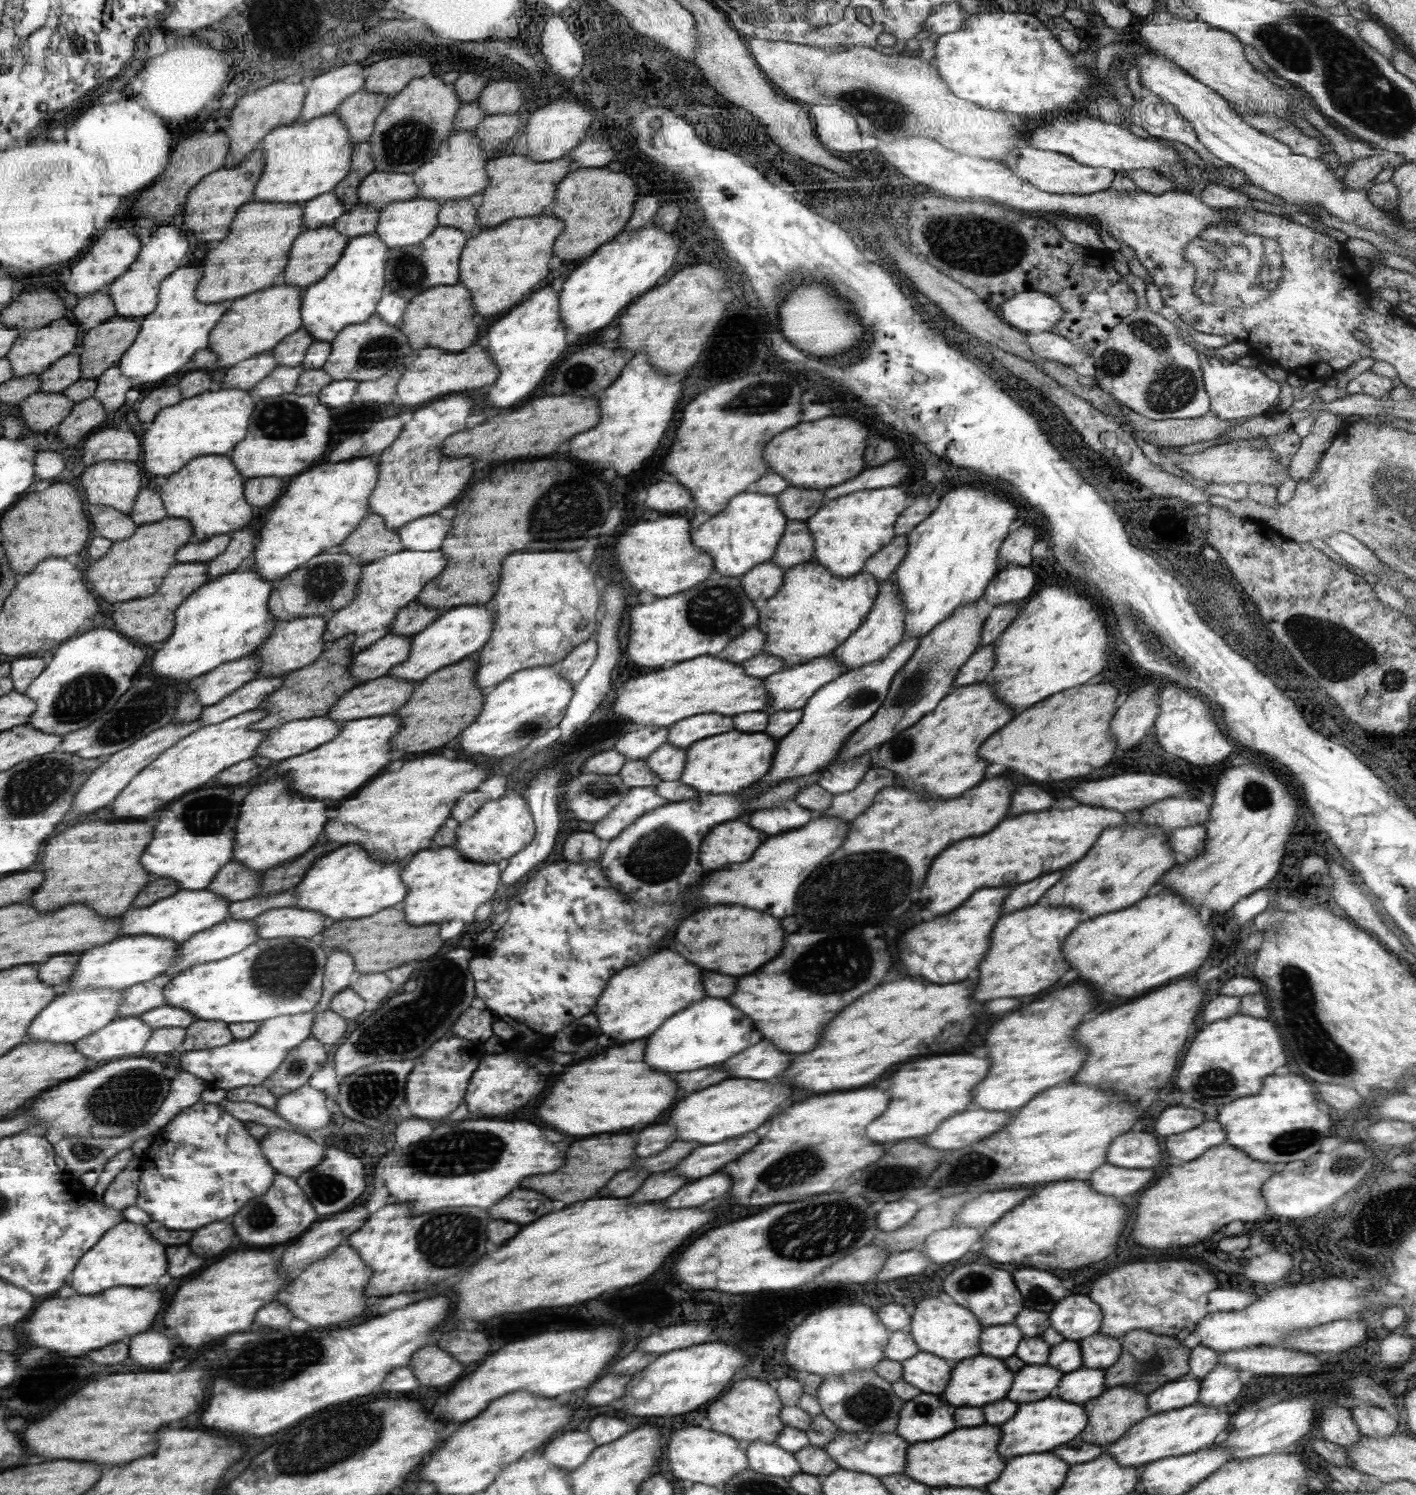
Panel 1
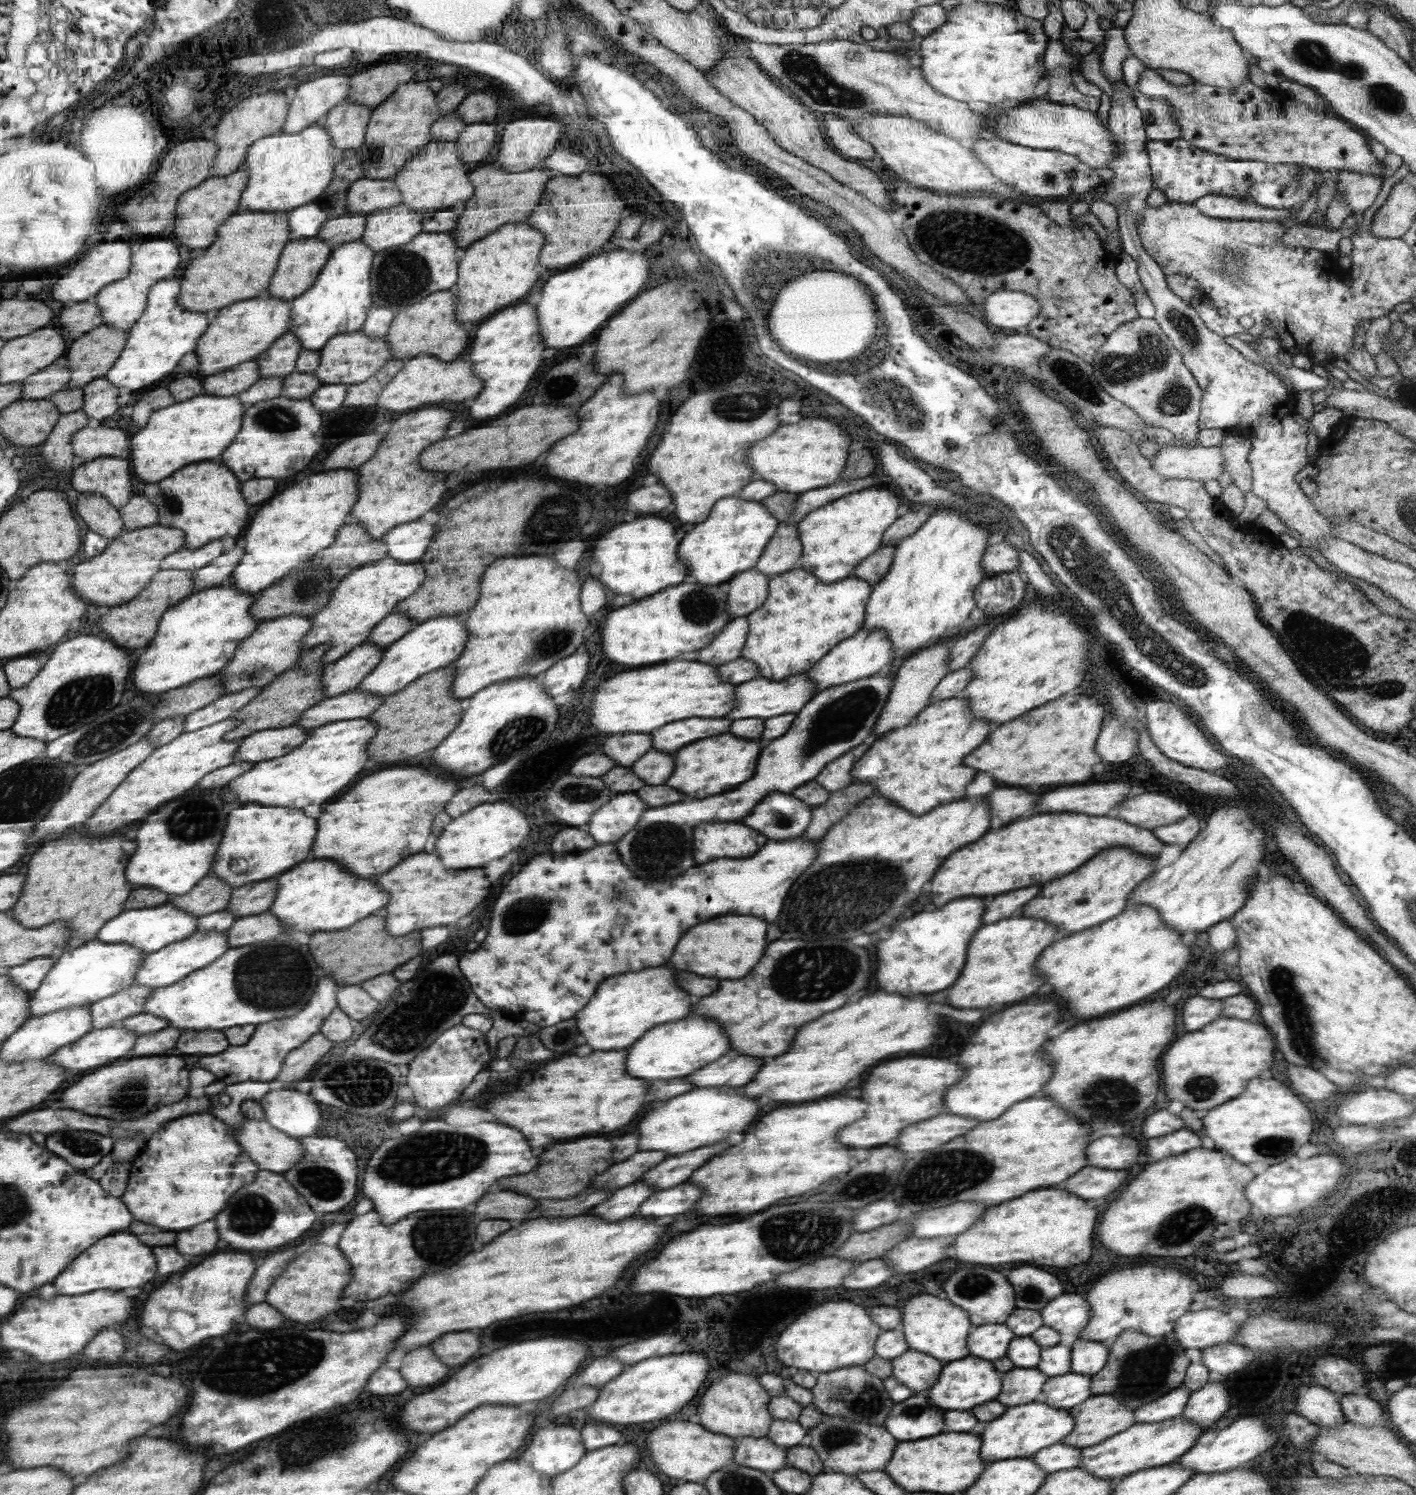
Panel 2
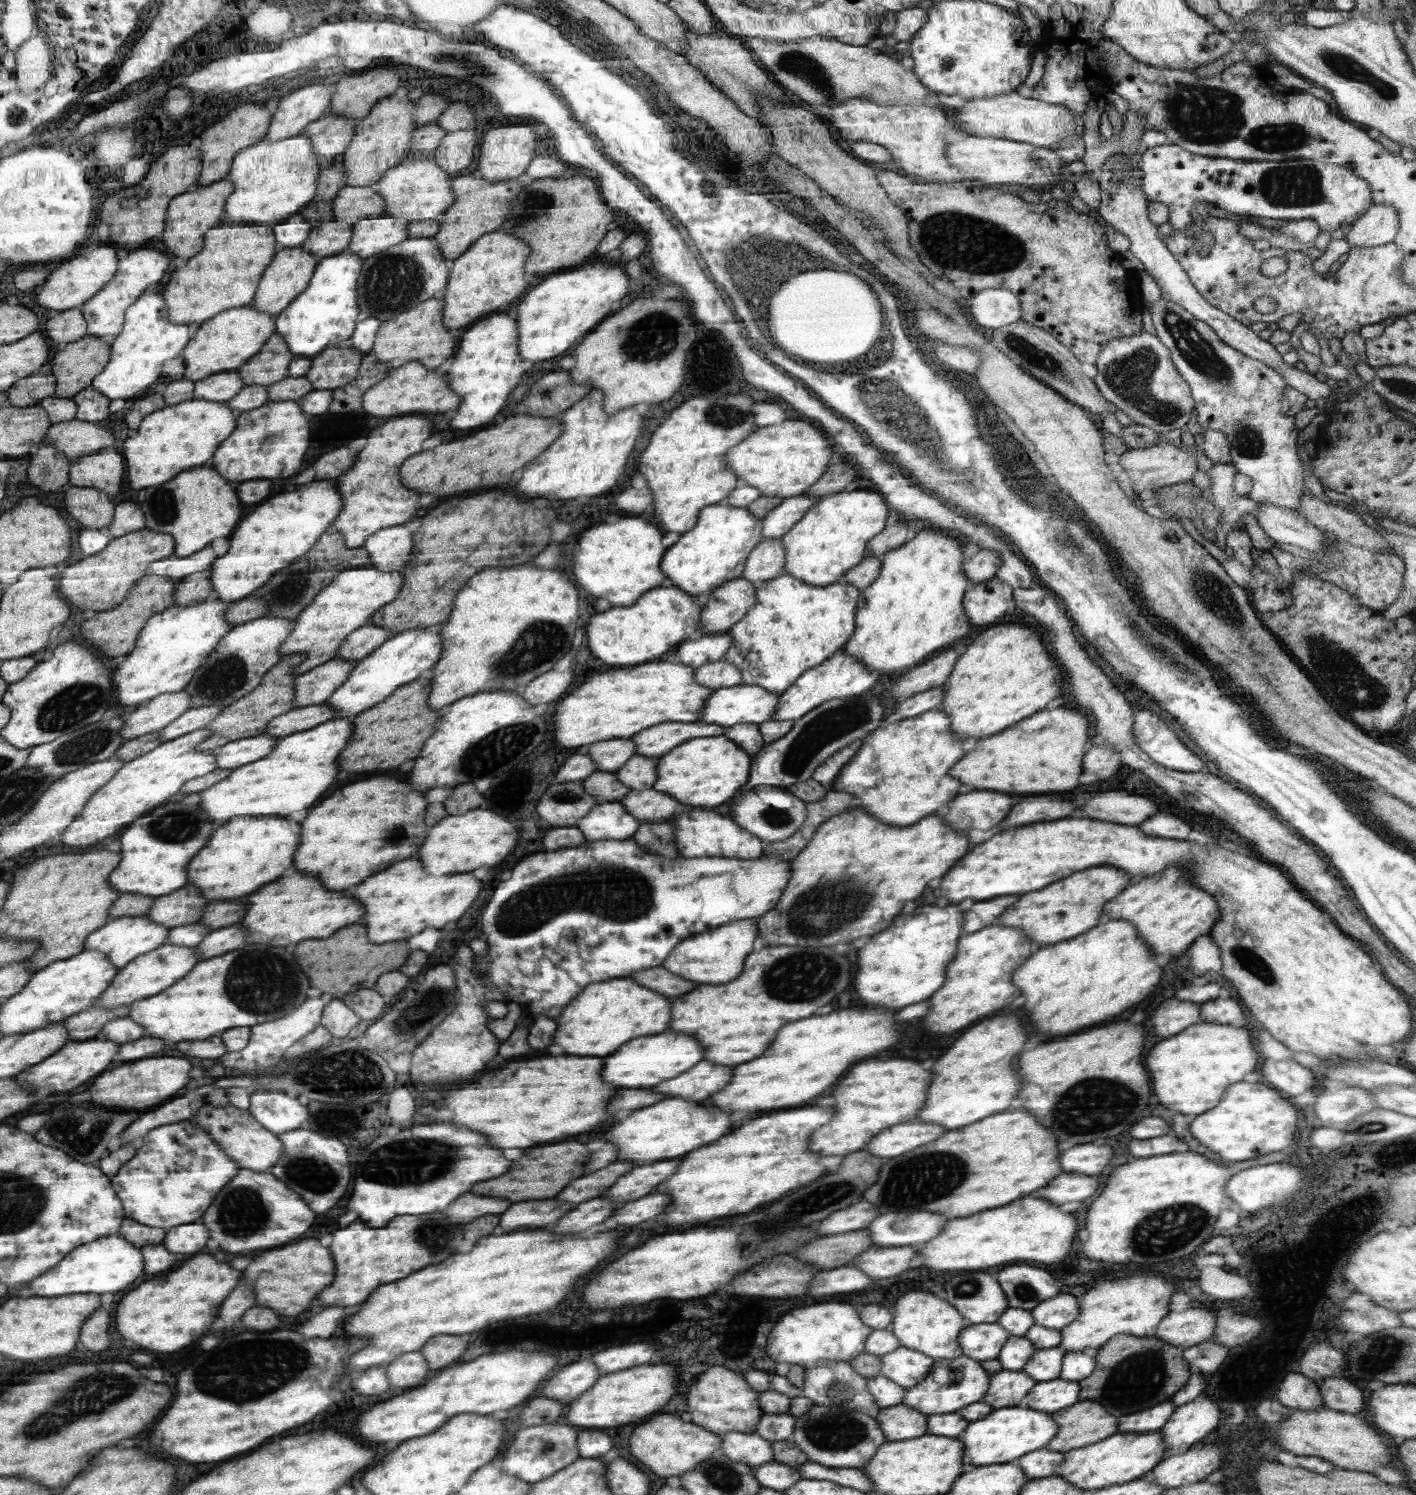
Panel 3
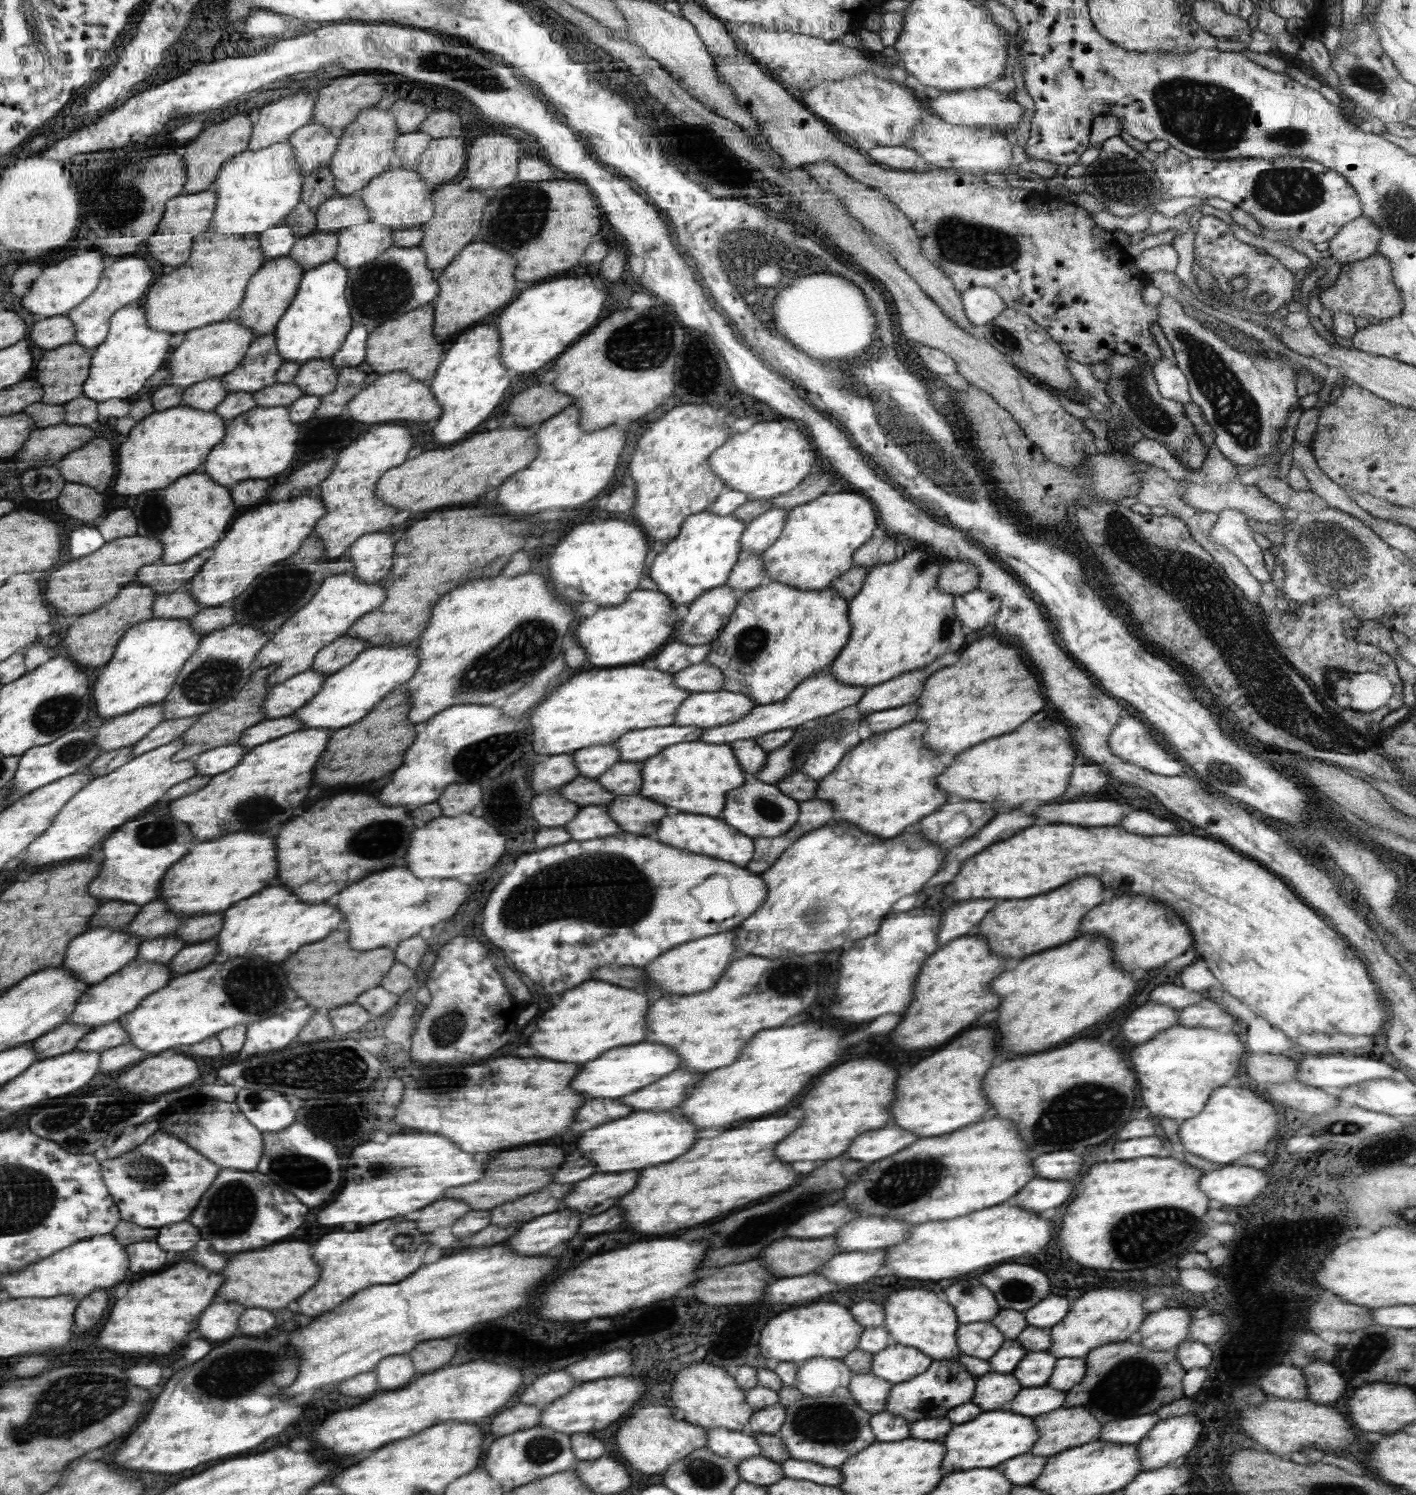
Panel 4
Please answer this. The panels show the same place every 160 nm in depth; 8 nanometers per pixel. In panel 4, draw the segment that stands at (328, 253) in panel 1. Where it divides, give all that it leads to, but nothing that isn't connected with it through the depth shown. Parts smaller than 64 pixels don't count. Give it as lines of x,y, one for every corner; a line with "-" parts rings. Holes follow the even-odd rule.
288,255
267,260
249,281
245,299
234,319
238,319
244,326
250,327
256,336
273,333
277,322
288,312
293,299
297,297
297,290
300,288
304,271
305,268
298,262
294,262

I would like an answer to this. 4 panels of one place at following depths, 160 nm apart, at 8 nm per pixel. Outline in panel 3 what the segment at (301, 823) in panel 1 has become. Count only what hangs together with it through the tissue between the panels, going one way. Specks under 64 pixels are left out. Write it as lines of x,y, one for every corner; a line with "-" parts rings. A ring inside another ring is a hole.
242,816
226,822
210,838
210,846
190,862
190,882
209,900
246,897
278,880
294,862
300,840
300,824
276,816

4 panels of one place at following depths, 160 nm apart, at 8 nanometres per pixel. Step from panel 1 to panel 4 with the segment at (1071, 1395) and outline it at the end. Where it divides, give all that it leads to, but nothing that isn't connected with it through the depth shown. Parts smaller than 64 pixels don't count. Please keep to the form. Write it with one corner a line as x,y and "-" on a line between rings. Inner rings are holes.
1046,1385
1038,1388
1022,1388
1018,1396
1012,1400
1012,1412
1024,1416
1046,1414
1050,1410
1062,1408
1066,1395
1066,1392

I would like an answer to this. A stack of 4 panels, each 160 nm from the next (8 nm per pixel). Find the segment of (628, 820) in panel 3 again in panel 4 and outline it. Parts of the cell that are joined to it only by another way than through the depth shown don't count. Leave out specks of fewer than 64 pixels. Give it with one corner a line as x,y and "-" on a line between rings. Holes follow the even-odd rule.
586,806
578,816
566,824
566,830
574,840
590,841
594,838
606,838
622,832
620,826
610,818
606,806

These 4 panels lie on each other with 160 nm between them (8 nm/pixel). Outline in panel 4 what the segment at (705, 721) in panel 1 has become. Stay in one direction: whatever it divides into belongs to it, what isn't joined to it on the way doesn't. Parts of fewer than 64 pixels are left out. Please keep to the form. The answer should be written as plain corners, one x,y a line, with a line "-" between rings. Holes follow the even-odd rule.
662,726
624,734
616,742
616,748
622,754
622,760
646,760
650,756
656,756
666,746
680,742
694,742
700,736
702,730
696,726

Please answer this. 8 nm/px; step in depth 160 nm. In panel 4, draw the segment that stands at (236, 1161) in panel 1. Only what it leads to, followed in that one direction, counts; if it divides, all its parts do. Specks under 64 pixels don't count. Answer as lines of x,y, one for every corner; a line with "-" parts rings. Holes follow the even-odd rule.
164,1128
156,1129
146,1142
130,1152
102,1160
101,1167
106,1170
106,1182
110,1182
110,1194
122,1206
122,1218
138,1222
142,1228
160,1228
190,1220
202,1194
217,1180
222,1169
185,1139
167,1133

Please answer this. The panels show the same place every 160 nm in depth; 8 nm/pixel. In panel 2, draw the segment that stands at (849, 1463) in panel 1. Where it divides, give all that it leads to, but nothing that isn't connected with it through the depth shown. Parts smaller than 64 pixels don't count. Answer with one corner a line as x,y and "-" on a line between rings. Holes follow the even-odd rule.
824,1414
814,1428
807,1431
812,1437
810,1447
817,1450
821,1461
825,1463
825,1473
858,1474
884,1470
892,1458
896,1440
885,1426
874,1426
865,1422
856,1422
849,1418

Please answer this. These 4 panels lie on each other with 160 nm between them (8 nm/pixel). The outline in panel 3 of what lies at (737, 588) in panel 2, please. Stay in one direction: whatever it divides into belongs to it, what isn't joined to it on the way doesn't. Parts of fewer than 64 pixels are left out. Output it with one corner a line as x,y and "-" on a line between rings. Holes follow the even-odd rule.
736,577
714,589
701,610
703,634
724,633
732,629
757,604
757,584

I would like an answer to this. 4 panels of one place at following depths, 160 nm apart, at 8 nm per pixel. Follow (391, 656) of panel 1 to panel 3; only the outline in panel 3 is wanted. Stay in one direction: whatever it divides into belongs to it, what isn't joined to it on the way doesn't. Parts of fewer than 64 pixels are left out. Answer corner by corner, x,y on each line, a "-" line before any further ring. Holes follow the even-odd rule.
333,659
297,675
297,697
294,698
294,708
316,706
329,701
349,680
355,663
346,659

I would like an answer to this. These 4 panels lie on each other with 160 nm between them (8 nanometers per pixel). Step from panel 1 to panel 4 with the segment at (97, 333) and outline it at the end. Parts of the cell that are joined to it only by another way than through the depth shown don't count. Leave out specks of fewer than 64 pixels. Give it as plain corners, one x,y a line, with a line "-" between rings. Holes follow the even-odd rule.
76,342
49,351
41,351
32,376
44,389
41,401
46,404
64,405
81,397
84,394
84,384
92,371
94,351
95,349
86,348

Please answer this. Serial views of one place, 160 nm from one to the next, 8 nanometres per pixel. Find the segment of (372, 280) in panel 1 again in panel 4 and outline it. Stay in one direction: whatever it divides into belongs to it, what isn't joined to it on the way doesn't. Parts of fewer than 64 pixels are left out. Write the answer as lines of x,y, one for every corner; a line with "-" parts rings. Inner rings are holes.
330,261
304,271
297,297
284,314
273,334
285,361
303,365
316,359
330,359
340,350
349,330
353,327
350,308
345,298
348,269
341,263

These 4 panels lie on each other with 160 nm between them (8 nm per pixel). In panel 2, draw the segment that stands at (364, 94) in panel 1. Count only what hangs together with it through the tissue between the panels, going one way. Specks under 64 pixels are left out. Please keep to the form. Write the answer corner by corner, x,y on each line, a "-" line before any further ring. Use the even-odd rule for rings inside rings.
346,98
340,105
330,109
320,122
331,134
334,146
344,150
360,149
368,135
372,112
369,106

